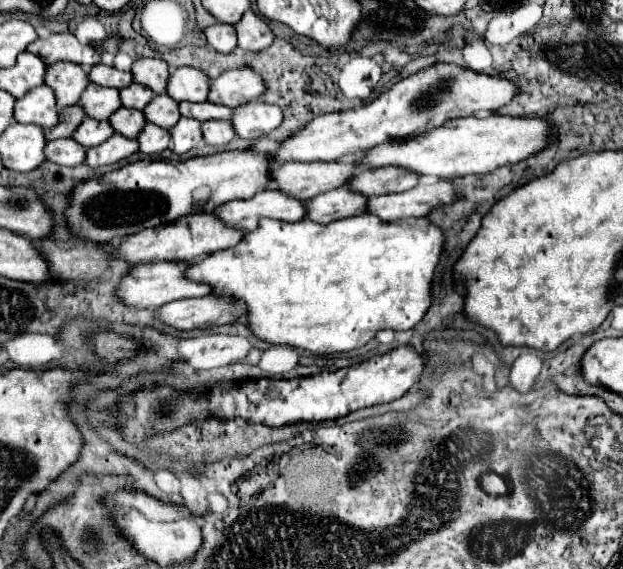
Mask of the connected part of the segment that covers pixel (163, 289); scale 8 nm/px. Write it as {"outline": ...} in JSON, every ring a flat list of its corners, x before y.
{"outline":[[157,261,157,263,145,263,145,265,137,265,129,277,125,277,125,281,121,281,117,295,123,303,127,305,135,305,139,309,143,307,151,307,151,309,159,309,171,301,177,299,187,299,187,297,203,297,209,295,211,285,207,283,197,283,191,281,187,277,187,269,191,267,191,263,183,263,183,261]]}

